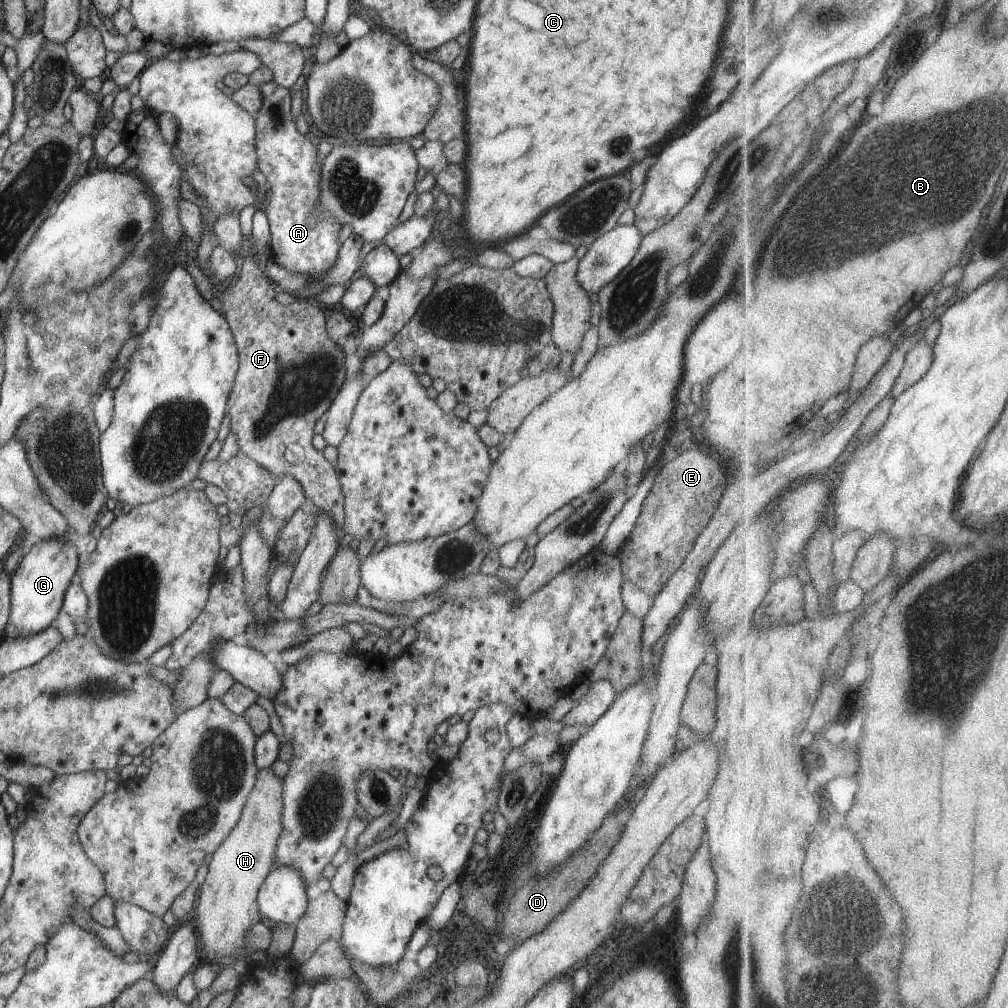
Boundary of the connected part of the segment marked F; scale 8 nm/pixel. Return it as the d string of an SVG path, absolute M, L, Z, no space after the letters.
M246 254L246 258L238 259L240 275L232 284L217 296L222 304L222 316L230 326L231 334L237 346L239 368L236 372L234 387L226 404L226 414L231 418L230 433L236 436L238 452L266 468L274 478L286 476L296 478L306 498L321 512L326 512L338 530L338 538L344 538L344 496L342 494L338 474L334 466L312 446L316 422L324 415L325 428L322 432L327 446L338 447L342 442L348 424L352 420L354 408L362 390L367 386L361 372L349 374L345 368L343 349L328 336L325 326L325 312L309 299L298 298L288 306L276 302L276 290L273 282L264 274L264 264L257 254Z

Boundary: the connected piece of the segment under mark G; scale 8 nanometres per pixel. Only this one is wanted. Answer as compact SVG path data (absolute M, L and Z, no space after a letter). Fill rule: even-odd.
M48 538L48 540L39 540L33 543L30 552L20 560L16 572L10 576L10 617L8 625L14 628L14 636L18 638L28 638L28 636L38 634L51 626L54 619L57 618L62 609L64 594L66 588L70 586L72 577L78 571L78 552L76 544L71 539Z

